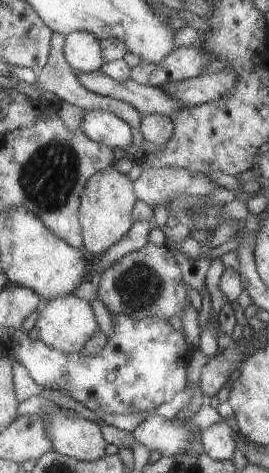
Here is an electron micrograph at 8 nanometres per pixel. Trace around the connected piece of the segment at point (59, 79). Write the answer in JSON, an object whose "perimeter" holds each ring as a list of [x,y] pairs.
{"perimeter":[[[53,33],[50,39],[49,53],[47,61],[44,66],[37,70],[37,75],[33,86],[37,85],[44,90],[48,90],[58,96],[59,100],[74,104],[82,109],[100,109],[106,112],[111,112],[114,116],[121,118],[130,128],[138,130],[141,121],[141,114],[135,110],[133,106],[126,104],[124,101],[118,99],[111,99],[110,97],[103,97],[102,95],[94,94],[87,91],[75,77],[71,66],[66,62],[63,55],[63,40],[65,36],[60,33]]]}

